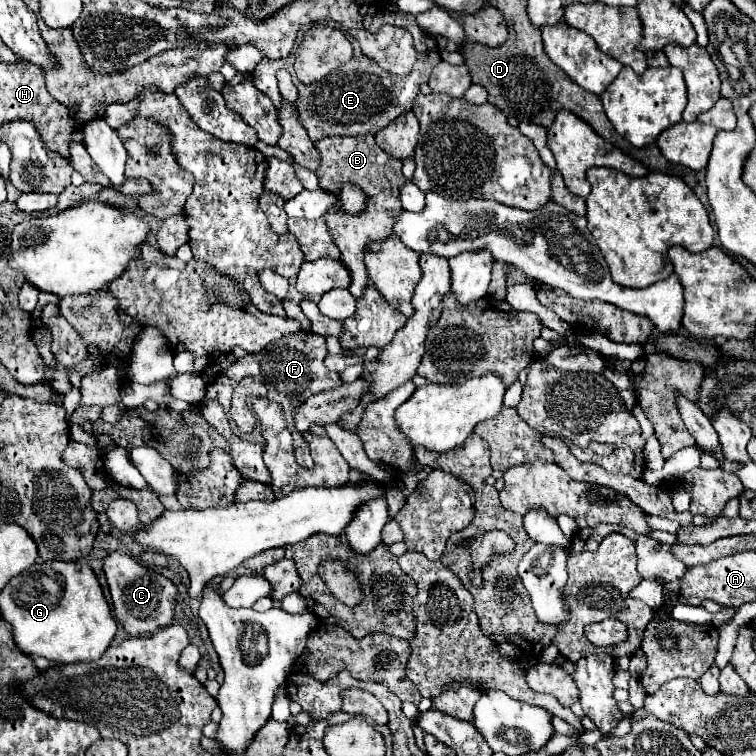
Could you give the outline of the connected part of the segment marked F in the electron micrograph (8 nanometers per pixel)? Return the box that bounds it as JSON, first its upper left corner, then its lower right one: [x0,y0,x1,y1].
[207,332,341,469]

